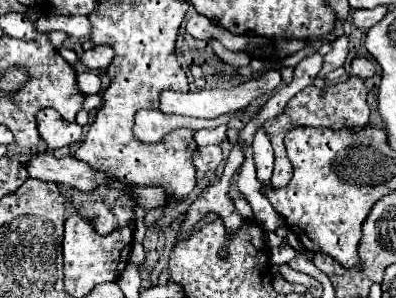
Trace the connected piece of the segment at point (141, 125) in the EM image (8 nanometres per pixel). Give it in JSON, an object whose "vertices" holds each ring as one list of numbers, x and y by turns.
{"vertices":[[139,110,133,132,143,142,159,142,165,134,177,128,201,130,201,128,211,128,211,126,209,126,209,120,171,116,171,114,161,114,159,110]]}

